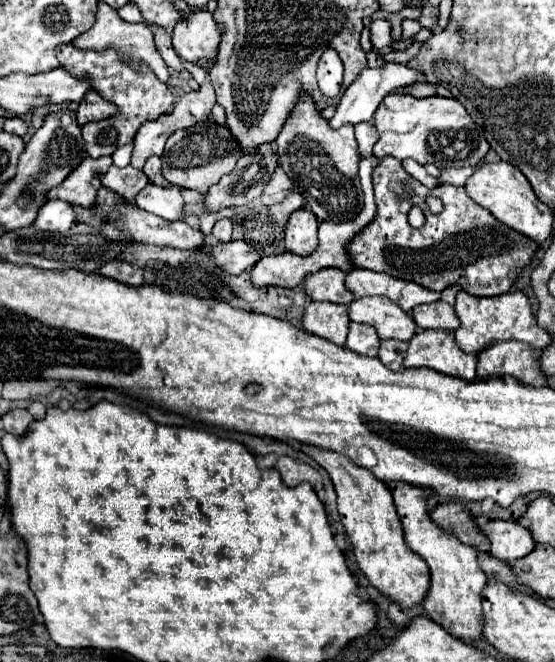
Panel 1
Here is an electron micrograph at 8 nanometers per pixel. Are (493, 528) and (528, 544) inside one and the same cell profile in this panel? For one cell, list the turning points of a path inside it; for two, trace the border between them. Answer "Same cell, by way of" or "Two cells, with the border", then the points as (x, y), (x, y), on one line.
Same cell, by way of (507, 525)

